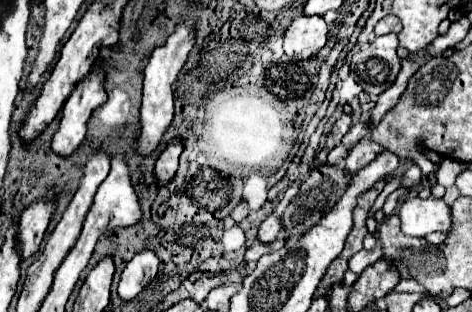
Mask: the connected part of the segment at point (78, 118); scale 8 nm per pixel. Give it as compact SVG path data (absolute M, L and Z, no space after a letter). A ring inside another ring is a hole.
M99 63L91 69L89 77L81 87L75 87L67 103L63 105L63 117L59 121L59 129L51 139L51 149L59 157L73 155L87 137L87 123L95 111L95 107L107 101L107 93L103 91L103 73Z

